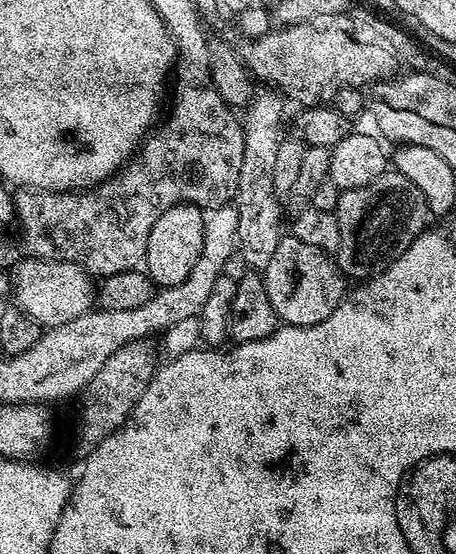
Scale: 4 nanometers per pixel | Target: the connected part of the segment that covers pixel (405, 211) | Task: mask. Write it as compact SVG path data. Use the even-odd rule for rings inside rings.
M408 182L393 184L386 196L377 196L369 204L369 216L353 232L353 237L342 239L339 267L346 277L369 278L375 270L384 270L408 250L431 224L431 213L423 190ZM377 268L377 269L373 269Z

